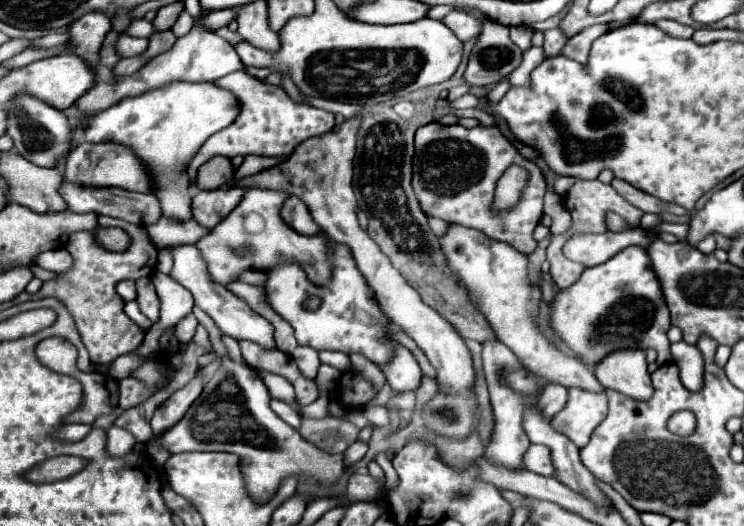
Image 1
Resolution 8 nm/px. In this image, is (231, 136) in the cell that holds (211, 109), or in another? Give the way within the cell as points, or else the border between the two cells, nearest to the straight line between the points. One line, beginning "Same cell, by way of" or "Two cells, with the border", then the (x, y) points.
Two cells, with the border (195, 154), (214, 133), (229, 127), (240, 114), (240, 104), (234, 92), (219, 86), (216, 82)

